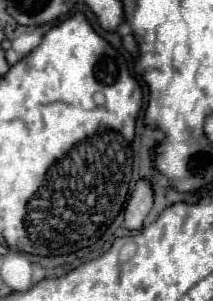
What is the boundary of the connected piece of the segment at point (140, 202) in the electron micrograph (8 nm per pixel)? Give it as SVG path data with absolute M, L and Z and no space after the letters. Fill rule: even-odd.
M139 181L135 191L131 193L131 199L125 207L125 227L129 231L137 231L143 227L143 221L153 205L153 191L147 181Z

